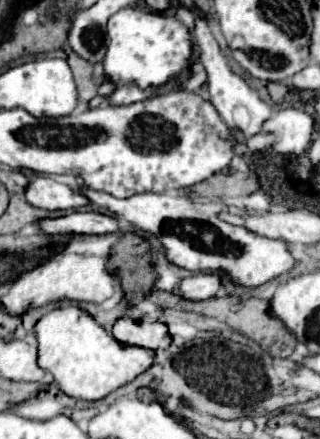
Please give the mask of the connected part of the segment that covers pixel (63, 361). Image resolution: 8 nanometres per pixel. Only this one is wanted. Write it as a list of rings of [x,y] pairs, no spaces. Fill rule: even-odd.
[[[72,305],[46,313],[36,325],[36,339],[40,367],[54,375],[56,385],[66,395],[84,401],[104,399],[118,387],[148,371],[154,363],[152,351],[134,345],[122,345],[90,315]]]

